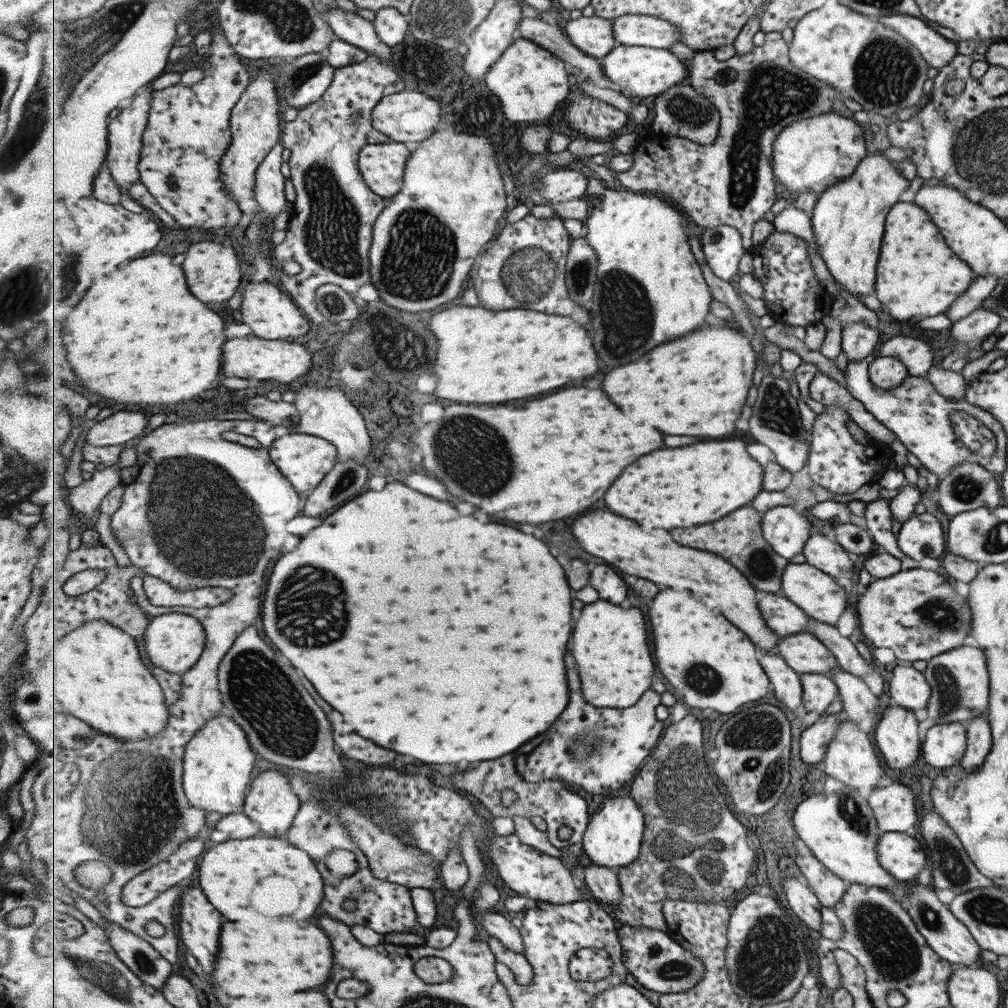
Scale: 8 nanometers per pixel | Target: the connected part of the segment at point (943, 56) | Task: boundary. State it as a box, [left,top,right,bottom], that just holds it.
[877,14,957,68]

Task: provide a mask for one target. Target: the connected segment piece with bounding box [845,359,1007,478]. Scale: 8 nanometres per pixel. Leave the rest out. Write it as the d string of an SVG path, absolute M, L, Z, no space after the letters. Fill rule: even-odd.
M865 360L847 361L845 366L845 386L847 392L858 400L864 409L871 413L877 421L883 423L883 426L891 430L895 434L897 440L905 446L906 450L916 456L920 464L930 470L937 476L943 478L945 474L949 474L949 470L953 470L953 466L957 464L965 464L965 462L973 462L983 466L989 472L997 472L1003 474L1005 467L1005 446L1007 446L1007 435L1003 431L1003 427L999 422L995 421L995 417L985 412L978 406L973 406L959 399L957 401L943 397L935 391L935 387L929 383L927 378L916 378L915 376L907 376L901 383L883 389L870 383L869 369L866 367ZM953 411L963 411L977 420L981 421L993 433L995 437L995 452L989 458L983 458L975 452L971 452L967 446L963 446L961 440L953 434L951 430L951 422L949 422L949 413Z

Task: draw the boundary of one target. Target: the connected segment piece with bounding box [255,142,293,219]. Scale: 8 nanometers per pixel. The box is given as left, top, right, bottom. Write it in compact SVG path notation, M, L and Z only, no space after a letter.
M279 142L267 155L267 158L259 165L256 174L255 200L263 206L263 211L271 218L277 218L283 212L292 211L292 202L285 198L285 182L287 177L283 174L283 150L282 142Z

